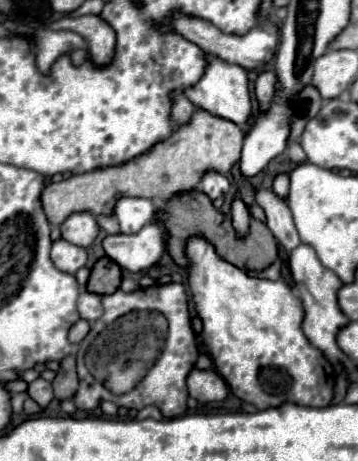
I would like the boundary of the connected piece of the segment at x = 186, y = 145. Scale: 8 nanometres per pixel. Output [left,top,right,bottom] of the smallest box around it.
[41,109,243,225]

